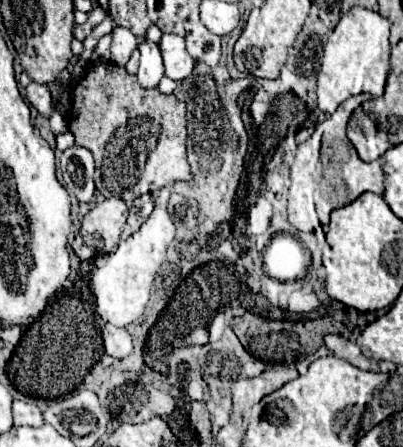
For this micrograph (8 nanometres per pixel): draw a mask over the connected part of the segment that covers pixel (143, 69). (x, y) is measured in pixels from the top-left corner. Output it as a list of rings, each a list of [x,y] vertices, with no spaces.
[[[142,42],[140,46],[140,68],[138,68],[138,84],[144,90],[156,88],[164,76],[164,66],[162,66],[162,56],[158,44],[152,42]]]

